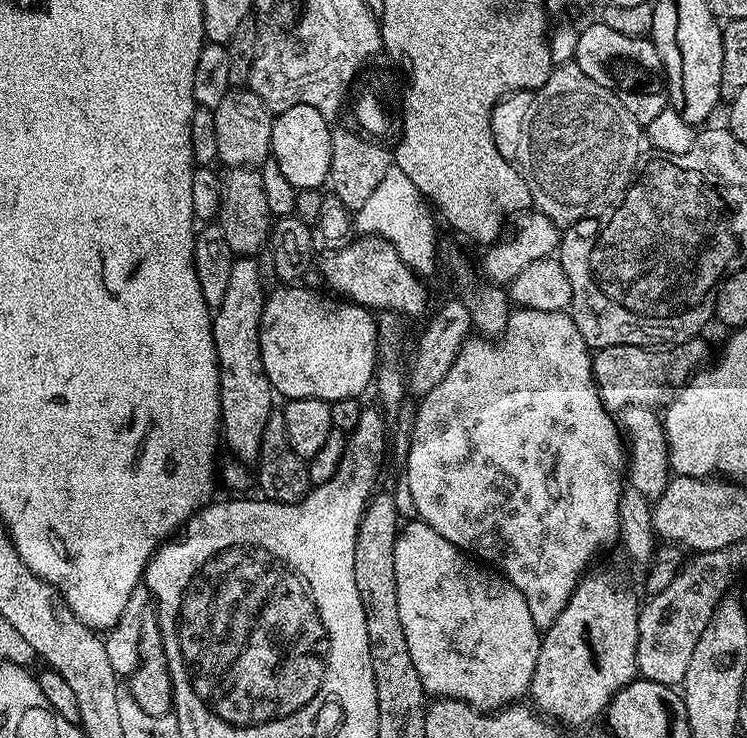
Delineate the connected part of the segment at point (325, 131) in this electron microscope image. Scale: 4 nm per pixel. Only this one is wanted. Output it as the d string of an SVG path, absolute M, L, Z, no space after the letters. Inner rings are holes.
M290 106L290 110L279 113L272 121L271 159L276 161L278 170L282 170L282 174L286 174L287 180L298 190L320 188L327 181L331 145L329 117L318 114L314 106Z

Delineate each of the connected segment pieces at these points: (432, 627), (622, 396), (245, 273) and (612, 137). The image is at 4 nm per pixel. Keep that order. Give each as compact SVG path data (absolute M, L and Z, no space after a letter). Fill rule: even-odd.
M412 518L412 521L407 524L408 521L396 533L394 578L398 578L398 614L402 617L402 630L406 630L406 646L410 646L410 658L414 662L414 670L418 670L418 678L422 678L425 693L432 698L461 700L469 704L471 708L481 710L499 710L508 707L509 704L523 701L529 695L532 687L534 666L538 662L538 650L542 639L541 629L536 628L534 618L530 618L530 606L526 606L526 598L511 582L495 571L473 562L460 549L455 548L450 542L446 542L446 538L442 538L442 534L438 534L438 530L434 530L423 520Z
M704 338L684 340L671 346L606 346L595 349L592 358L592 377L604 407L613 414L626 406L646 406L663 410L672 403L680 389L701 367L708 356L708 344Z
M233 259L226 295L212 317L212 333L218 354L222 440L228 443L229 450L236 455L233 457L240 462L259 461L262 430L266 430L266 418L274 411L274 389L266 378L260 353L260 323L265 299L266 290L259 282L255 259Z
M575 62L553 67L550 78L541 88L513 92L505 96L492 110L492 133L494 134L494 142L502 154L502 158L506 158L506 162L513 164L518 170L518 174L526 182L526 186L532 195L533 205L539 211L547 214L557 226L576 224L589 215L591 208L588 207L591 204L598 203L599 200L605 200L608 206L615 205L633 179L634 169L638 163L638 157L641 155L640 140L642 144L642 126L632 117L630 110L626 110L626 106L622 106L622 102L618 102L618 98L614 98L614 94L610 94L610 90L598 86L598 82L594 82L594 78L586 78L586 74L582 74L582 70Z

